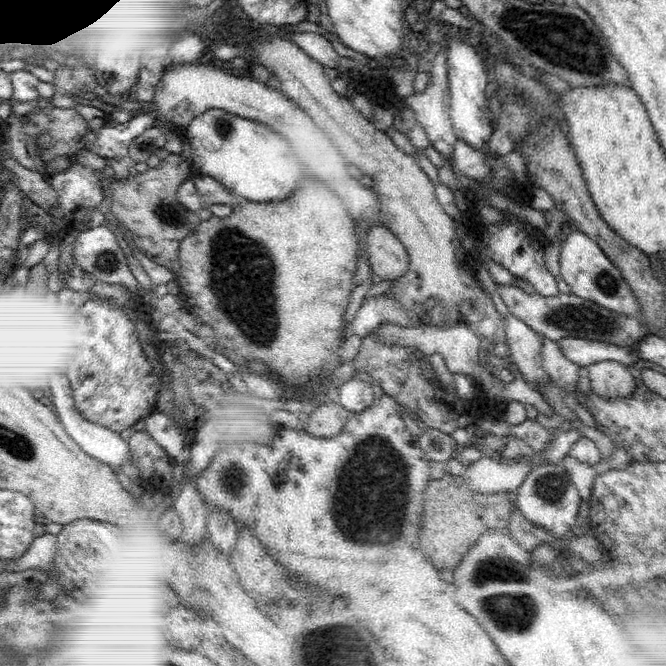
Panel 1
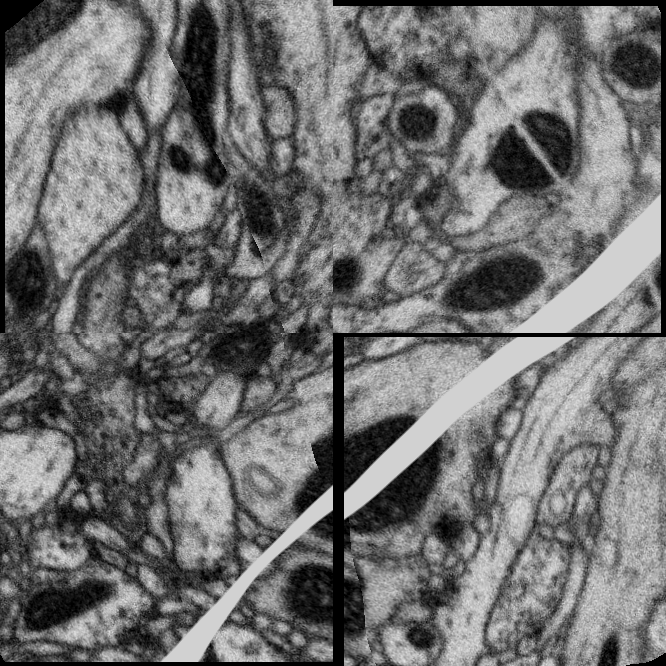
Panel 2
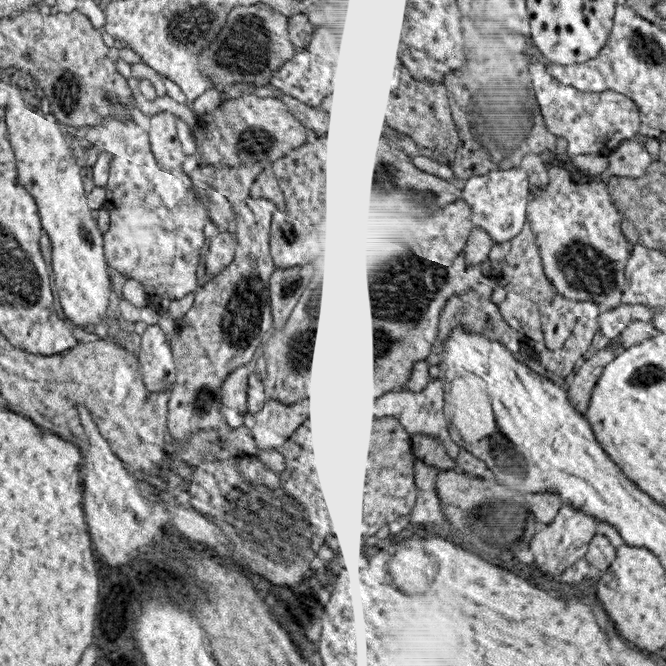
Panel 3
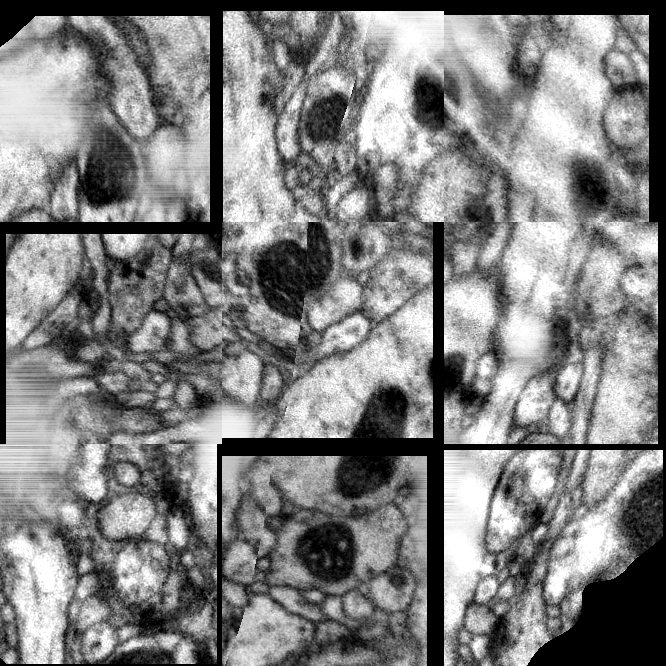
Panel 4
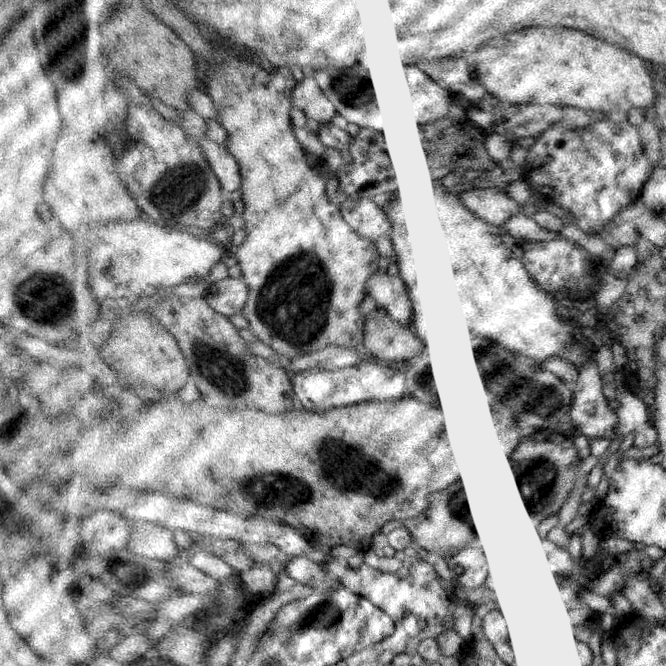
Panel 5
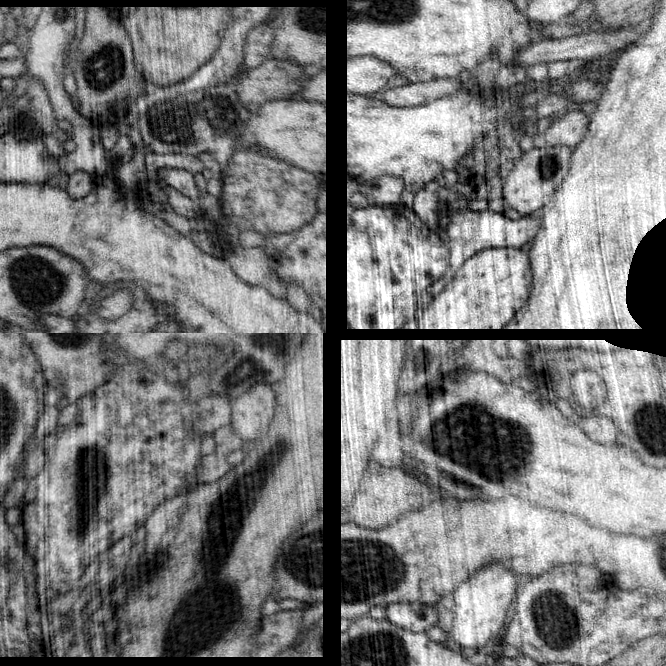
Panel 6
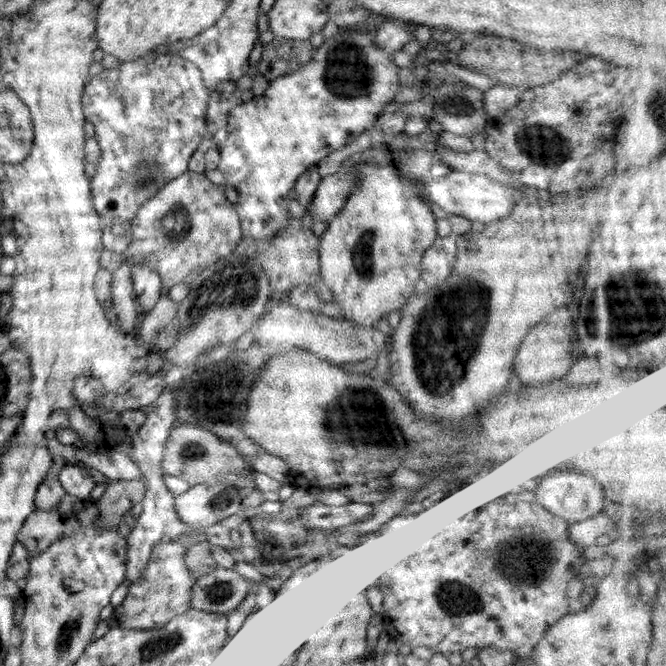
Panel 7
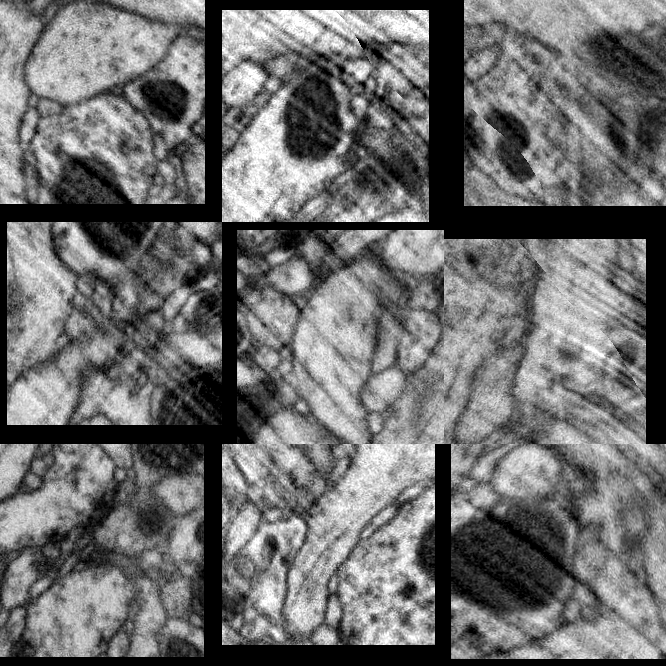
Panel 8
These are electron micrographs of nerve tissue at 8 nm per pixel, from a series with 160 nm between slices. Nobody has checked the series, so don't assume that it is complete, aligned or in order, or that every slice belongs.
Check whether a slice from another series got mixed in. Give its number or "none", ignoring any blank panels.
3

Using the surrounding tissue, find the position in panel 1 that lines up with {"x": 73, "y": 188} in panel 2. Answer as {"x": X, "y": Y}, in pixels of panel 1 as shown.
{"x": 619, "y": 135}

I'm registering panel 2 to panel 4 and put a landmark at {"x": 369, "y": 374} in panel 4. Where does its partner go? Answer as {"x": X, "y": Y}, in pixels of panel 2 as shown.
{"x": 377, "y": 399}

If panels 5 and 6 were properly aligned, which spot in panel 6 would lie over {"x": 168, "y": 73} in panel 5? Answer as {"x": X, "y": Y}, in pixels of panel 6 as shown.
{"x": 655, "y": 665}

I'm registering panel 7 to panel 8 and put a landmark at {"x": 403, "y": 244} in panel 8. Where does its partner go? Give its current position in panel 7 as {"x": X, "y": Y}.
{"x": 426, "y": 188}

